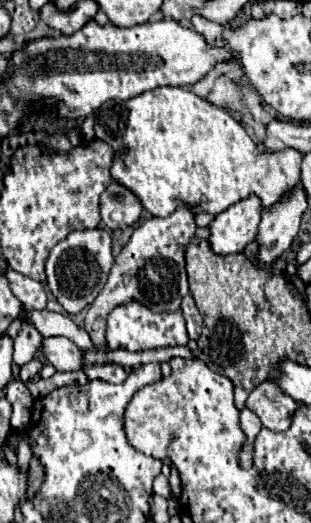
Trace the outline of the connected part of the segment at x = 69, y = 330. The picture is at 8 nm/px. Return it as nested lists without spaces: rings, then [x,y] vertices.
[[[42,309],[42,311],[28,311],[24,317],[30,319],[36,325],[36,329],[40,329],[40,333],[44,337],[62,335],[62,337],[68,337],[70,341],[74,341],[80,349],[94,349],[96,351],[96,347],[92,345],[88,333],[84,329],[80,329],[66,315],[60,315],[60,313],[52,313],[48,309]]]

